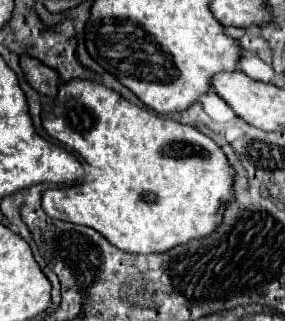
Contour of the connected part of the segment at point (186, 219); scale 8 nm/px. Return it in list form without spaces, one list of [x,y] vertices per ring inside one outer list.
[[[80,79],[64,83],[54,103],[46,103],[42,125],[50,137],[74,149],[90,165],[86,167],[84,183],[42,193],[42,209],[46,215],[76,225],[88,225],[100,231],[112,245],[128,253],[164,253],[192,239],[204,239],[216,233],[222,223],[220,209],[236,195],[236,171],[214,139],[200,133],[196,127],[146,111],[104,85]]]

